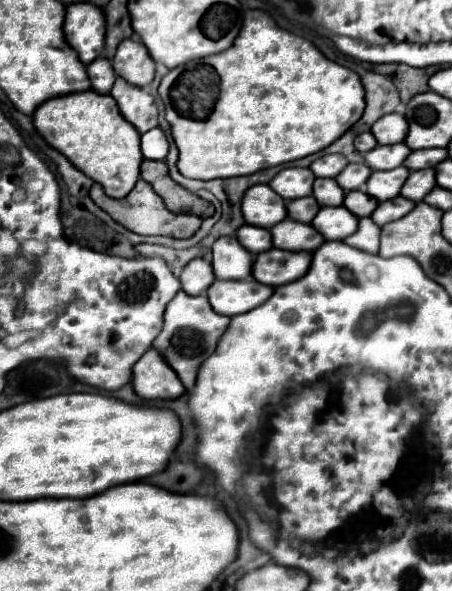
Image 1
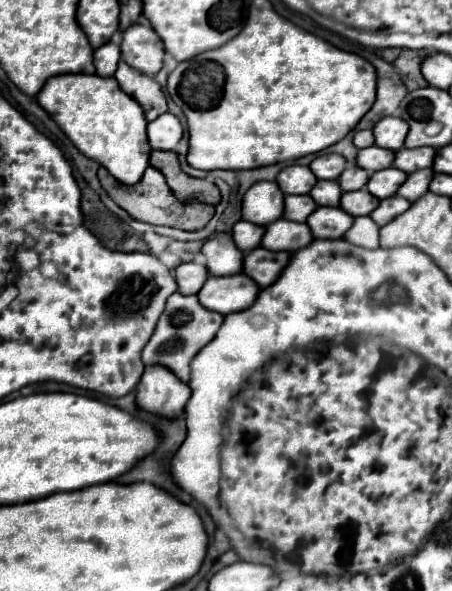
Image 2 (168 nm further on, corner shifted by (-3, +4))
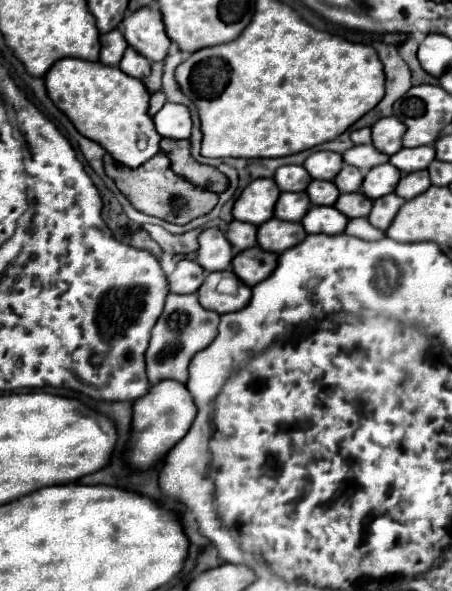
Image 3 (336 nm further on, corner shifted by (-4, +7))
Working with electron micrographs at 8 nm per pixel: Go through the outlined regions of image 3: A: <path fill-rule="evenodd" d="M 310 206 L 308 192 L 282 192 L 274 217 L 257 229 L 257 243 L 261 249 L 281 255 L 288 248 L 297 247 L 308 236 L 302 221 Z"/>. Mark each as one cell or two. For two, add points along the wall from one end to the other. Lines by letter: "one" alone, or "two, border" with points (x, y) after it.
A: two, border (274, 217), (295, 220), (301, 223)

